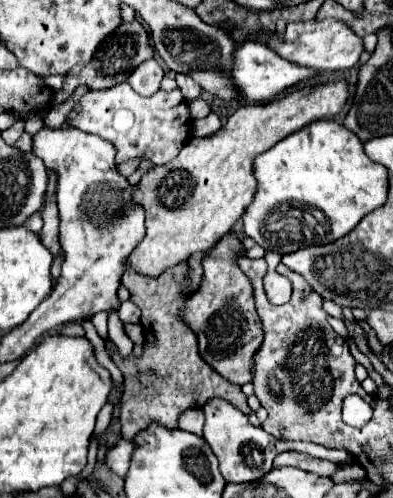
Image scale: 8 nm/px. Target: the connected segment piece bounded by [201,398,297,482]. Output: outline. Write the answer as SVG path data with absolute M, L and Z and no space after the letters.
M211 398L203 408L205 428L203 438L219 458L221 474L227 482L255 482L273 468L273 458L283 450L295 450L295 442L281 442L271 438L263 428L255 428L249 418L239 412L231 402Z

